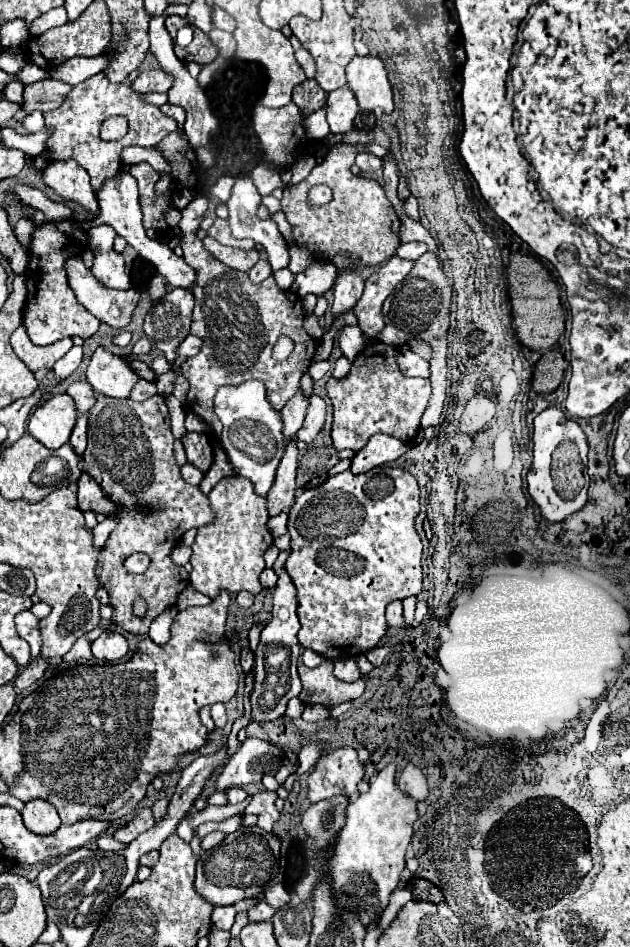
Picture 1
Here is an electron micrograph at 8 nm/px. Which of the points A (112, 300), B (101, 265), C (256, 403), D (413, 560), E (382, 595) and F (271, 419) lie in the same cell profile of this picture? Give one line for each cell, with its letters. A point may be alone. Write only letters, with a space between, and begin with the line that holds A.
A
B
C F
D E

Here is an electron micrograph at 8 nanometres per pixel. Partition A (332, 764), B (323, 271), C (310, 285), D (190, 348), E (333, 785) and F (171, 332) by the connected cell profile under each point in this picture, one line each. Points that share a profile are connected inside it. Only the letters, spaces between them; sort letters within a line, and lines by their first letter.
A E
B C
D
F

